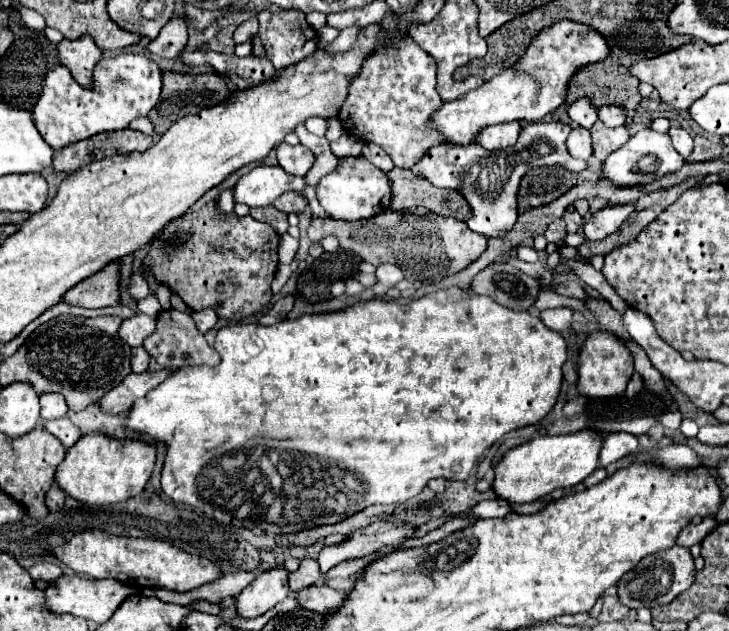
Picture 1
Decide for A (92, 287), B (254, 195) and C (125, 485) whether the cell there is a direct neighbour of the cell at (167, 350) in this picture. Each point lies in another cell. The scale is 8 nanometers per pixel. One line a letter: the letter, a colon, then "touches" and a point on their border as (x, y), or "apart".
A: apart
B: apart
C: apart

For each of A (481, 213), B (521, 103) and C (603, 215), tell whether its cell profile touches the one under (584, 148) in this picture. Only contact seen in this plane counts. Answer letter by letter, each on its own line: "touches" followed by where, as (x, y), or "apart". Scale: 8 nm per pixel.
A: touches (567, 148)
B: apart
C: apart

